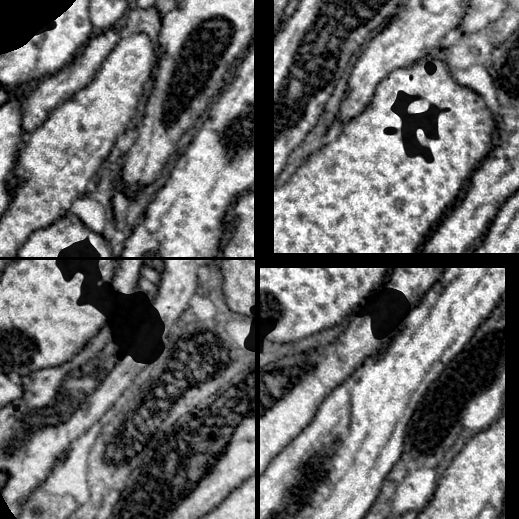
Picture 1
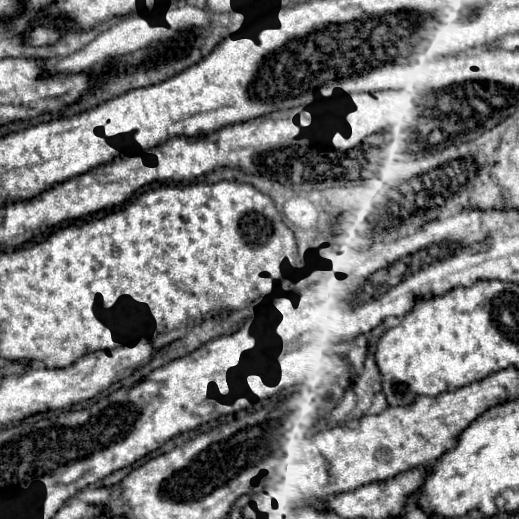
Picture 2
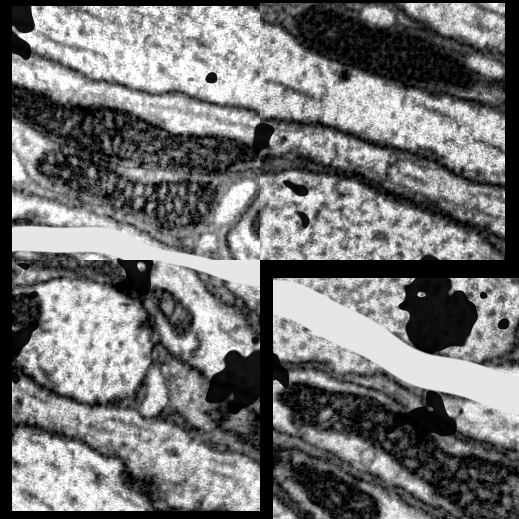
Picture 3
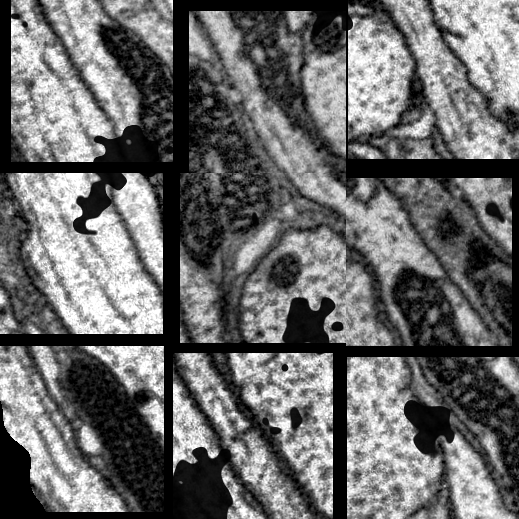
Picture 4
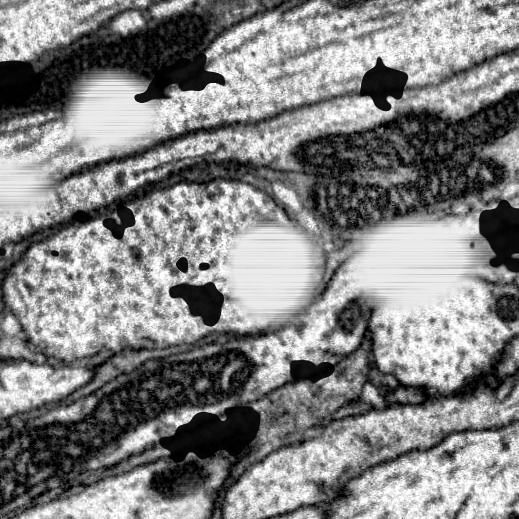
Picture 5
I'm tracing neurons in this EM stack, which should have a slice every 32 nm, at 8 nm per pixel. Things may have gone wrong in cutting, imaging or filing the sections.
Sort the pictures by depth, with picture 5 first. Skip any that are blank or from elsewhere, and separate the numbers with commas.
5, 4, 3, 1, 2

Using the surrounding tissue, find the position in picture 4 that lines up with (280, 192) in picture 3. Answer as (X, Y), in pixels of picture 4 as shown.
(262, 317)

